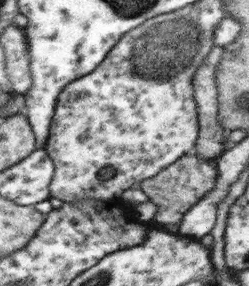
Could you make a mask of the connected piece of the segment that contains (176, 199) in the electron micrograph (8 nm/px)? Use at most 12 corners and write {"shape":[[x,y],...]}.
{"shape":[[183,156],[138,186],[166,229],[216,187],[217,169]]}

